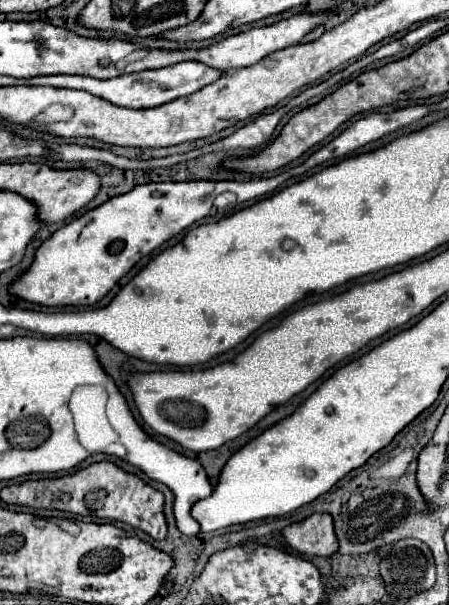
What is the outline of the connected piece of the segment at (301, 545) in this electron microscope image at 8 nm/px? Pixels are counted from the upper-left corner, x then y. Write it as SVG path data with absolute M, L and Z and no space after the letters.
M315 513L305 521L283 529L283 537L291 549L309 557L331 557L337 551L333 519L327 513Z

